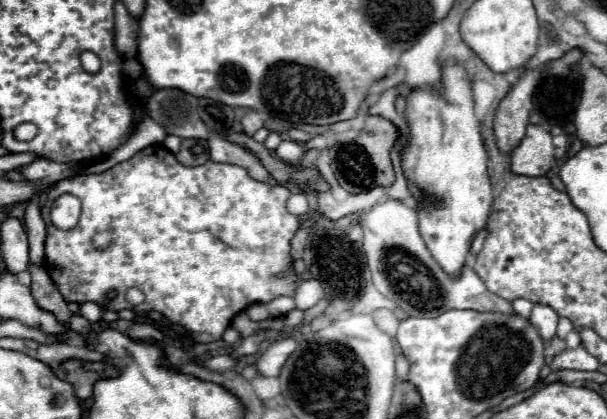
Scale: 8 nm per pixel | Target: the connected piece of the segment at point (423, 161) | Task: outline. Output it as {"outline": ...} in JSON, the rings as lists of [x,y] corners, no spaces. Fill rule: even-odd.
{"outline":[[[446,65],[442,69],[442,79],[444,79],[444,93],[440,97],[432,97],[428,91],[422,91],[422,89],[416,89],[408,95],[406,119],[410,123],[410,143],[402,151],[402,165],[404,165],[404,175],[408,179],[410,191],[420,201],[418,205],[420,233],[432,257],[442,267],[442,271],[456,279],[466,267],[472,239],[480,229],[484,229],[488,221],[494,195],[488,179],[488,155],[486,155],[486,147],[482,143],[482,131],[480,131],[482,123],[474,115],[470,77],[462,65]]]}

